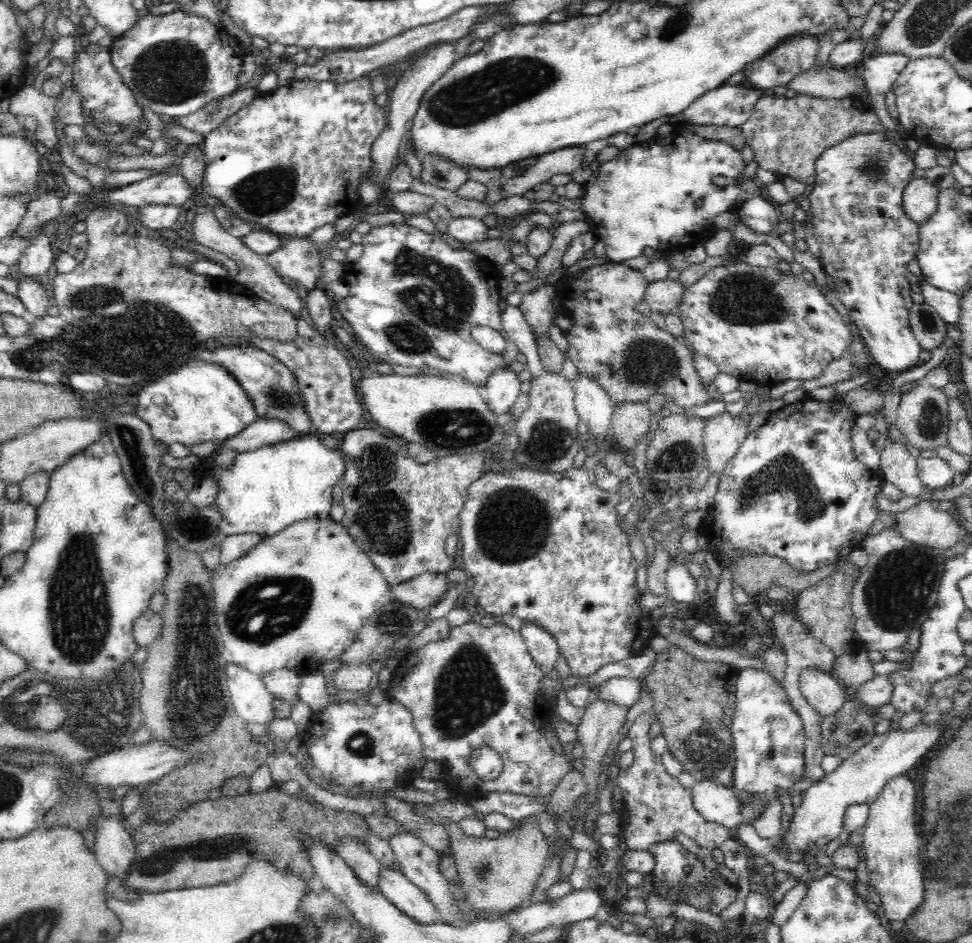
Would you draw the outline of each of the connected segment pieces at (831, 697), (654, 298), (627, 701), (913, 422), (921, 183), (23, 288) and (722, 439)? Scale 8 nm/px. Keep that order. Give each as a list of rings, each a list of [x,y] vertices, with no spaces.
[[[804,668],[799,676],[799,686],[800,692],[822,719],[838,712],[847,697],[838,679],[821,668]]]
[[[666,279],[651,282],[647,286],[643,300],[654,312],[660,312],[666,317],[671,312],[675,313],[682,300],[685,289],[680,281]]]
[[[614,677],[596,686],[596,699],[602,702],[612,702],[620,706],[632,706],[643,696],[644,685],[641,679]]]
[[[927,384],[910,389],[901,397],[897,414],[898,430],[903,439],[910,446],[916,446],[919,450],[934,450],[948,445],[948,430],[950,430],[948,400],[940,389],[930,387]]]
[[[918,175],[910,181],[902,194],[902,208],[917,225],[926,222],[937,208],[937,186]]]
[[[23,277],[19,280],[17,297],[22,301],[26,315],[30,319],[48,315],[51,301],[42,285],[40,278]]]
[[[728,412],[706,421],[703,445],[709,477],[721,474],[727,469],[727,464],[738,452],[748,433],[748,422],[742,420],[738,414],[732,415]]]

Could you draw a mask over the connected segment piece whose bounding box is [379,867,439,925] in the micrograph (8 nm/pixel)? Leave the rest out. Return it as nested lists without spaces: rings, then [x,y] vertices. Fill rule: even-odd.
[[[383,867],[379,872],[379,884],[381,893],[410,919],[421,925],[439,922],[437,910],[426,898],[425,892],[405,878],[400,869]]]

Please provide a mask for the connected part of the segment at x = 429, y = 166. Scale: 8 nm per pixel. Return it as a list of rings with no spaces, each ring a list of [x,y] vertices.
[[[438,155],[419,156],[422,162],[421,180],[432,186],[456,193],[469,179],[467,170]]]

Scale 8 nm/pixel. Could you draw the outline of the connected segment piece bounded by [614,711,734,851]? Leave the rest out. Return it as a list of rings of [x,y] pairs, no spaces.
[[[645,711],[637,716],[627,732],[627,736],[633,742],[632,763],[628,768],[618,768],[615,770],[615,780],[622,793],[623,802],[626,803],[626,816],[624,816],[624,824],[622,824],[621,834],[624,834],[623,840],[630,851],[647,851],[655,843],[663,843],[666,838],[672,838],[674,832],[682,832],[688,838],[691,838],[698,846],[710,850],[720,849],[729,838],[734,836],[733,831],[722,827],[717,823],[710,823],[694,808],[691,789],[684,788],[680,785],[677,778],[666,773],[666,768],[662,765],[660,756],[652,753],[650,749],[650,738],[648,731],[654,722],[652,711]]]

